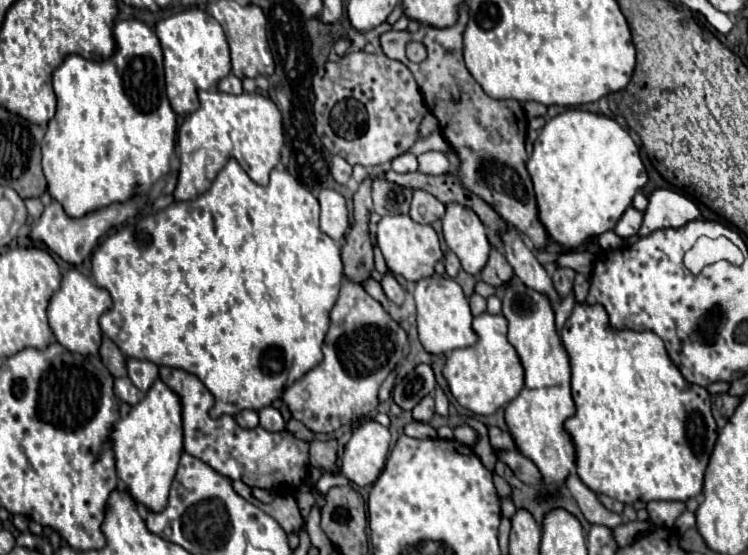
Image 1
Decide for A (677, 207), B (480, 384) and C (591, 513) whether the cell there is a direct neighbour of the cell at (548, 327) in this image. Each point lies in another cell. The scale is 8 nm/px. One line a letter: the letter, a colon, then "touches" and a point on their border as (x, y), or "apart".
A: apart
B: touches (518, 358)
C: touches (566, 476)

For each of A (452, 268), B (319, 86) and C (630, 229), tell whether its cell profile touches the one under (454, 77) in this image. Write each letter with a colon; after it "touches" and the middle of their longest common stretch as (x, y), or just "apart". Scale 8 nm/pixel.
A: apart
B: touches (410, 72)
C: apart

